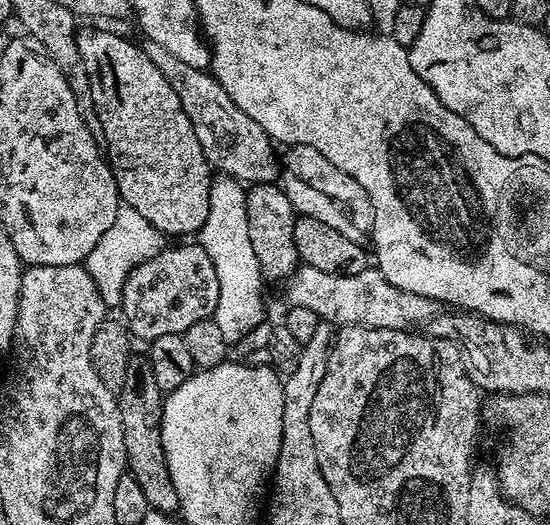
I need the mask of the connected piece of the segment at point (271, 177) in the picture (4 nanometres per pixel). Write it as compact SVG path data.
M151 39L145 40L144 50L152 65L156 65L156 69L168 77L168 85L176 89L176 97L180 97L180 105L184 105L184 113L188 113L190 124L194 126L211 168L218 170L219 167L222 170L219 172L246 185L274 183L278 167L280 171L280 159L274 156L275 144L270 135L263 127L256 125L256 121L252 121L252 117L248 117L248 113L244 113L244 109L240 109L240 105L236 105L228 93L224 93L213 74L200 67L184 65L180 57L172 57L164 45L156 45L156 41Z

